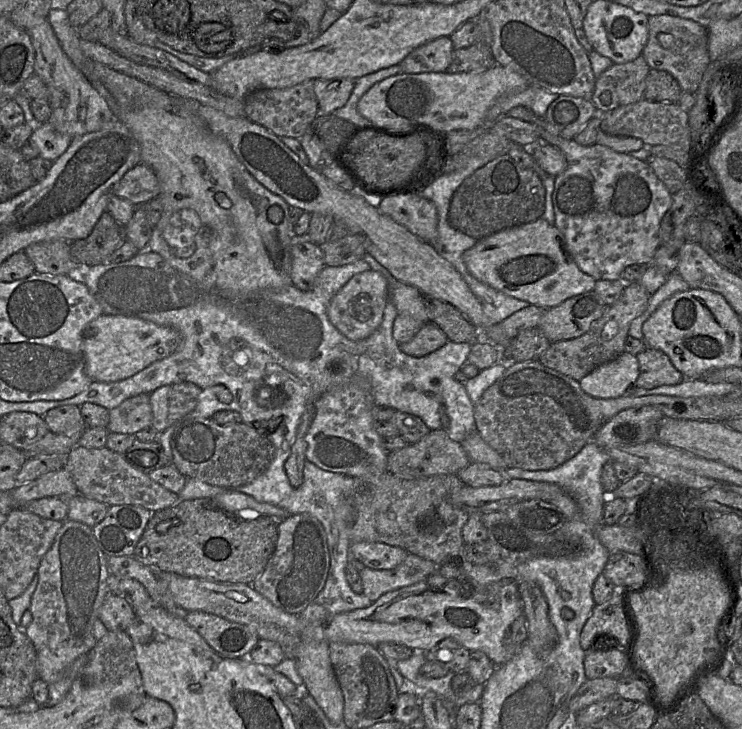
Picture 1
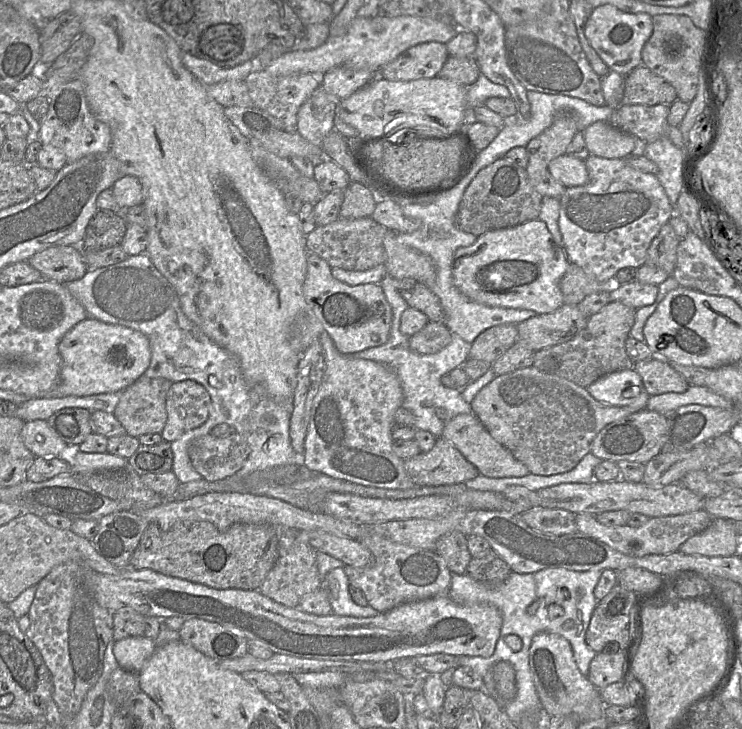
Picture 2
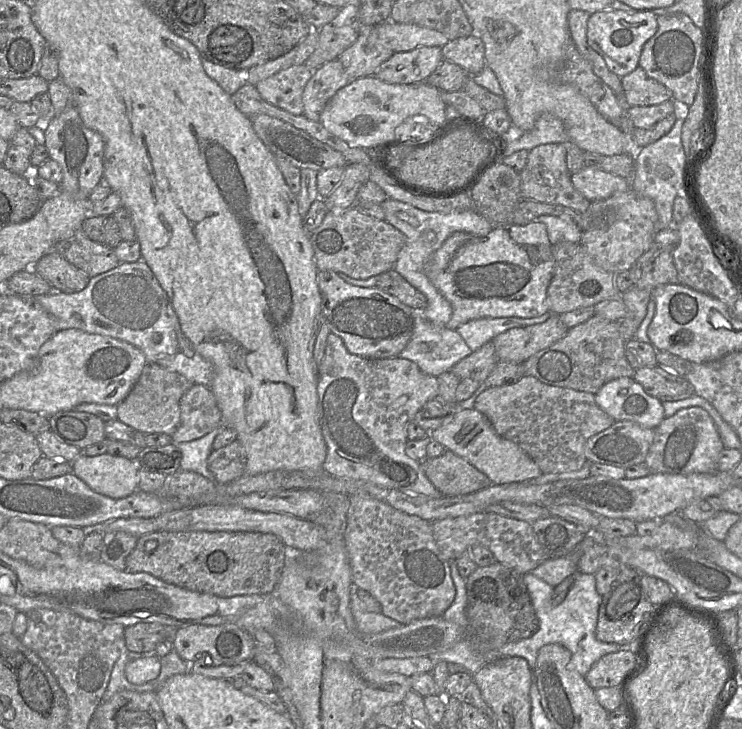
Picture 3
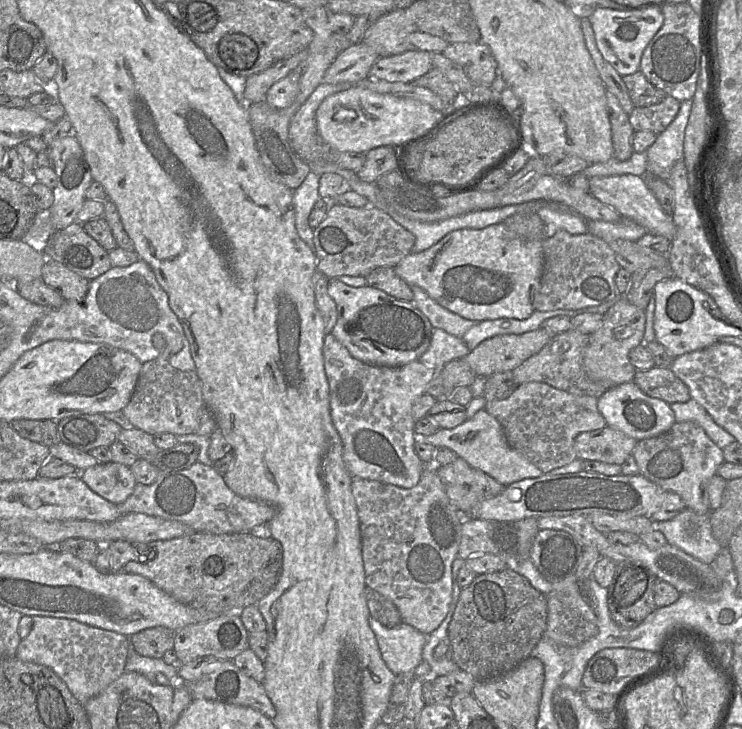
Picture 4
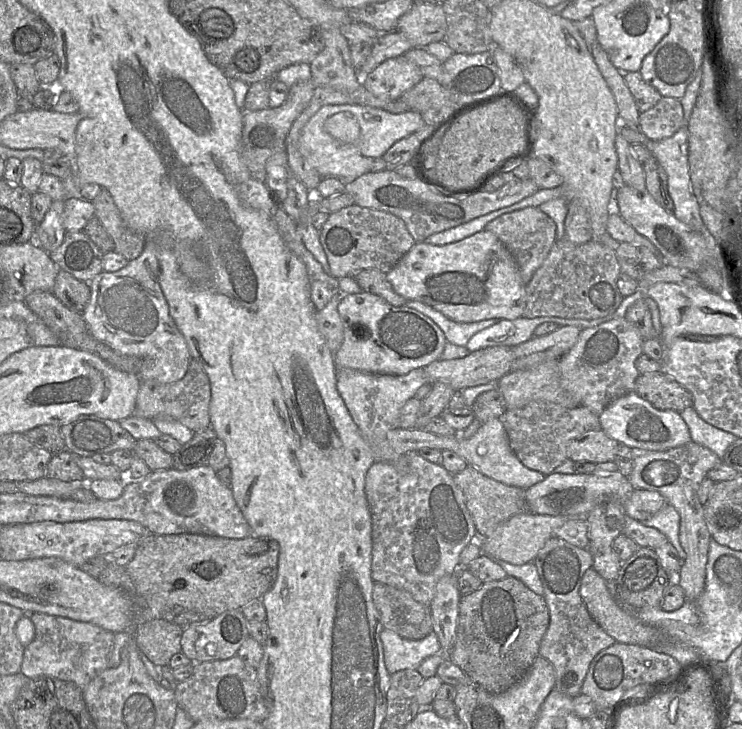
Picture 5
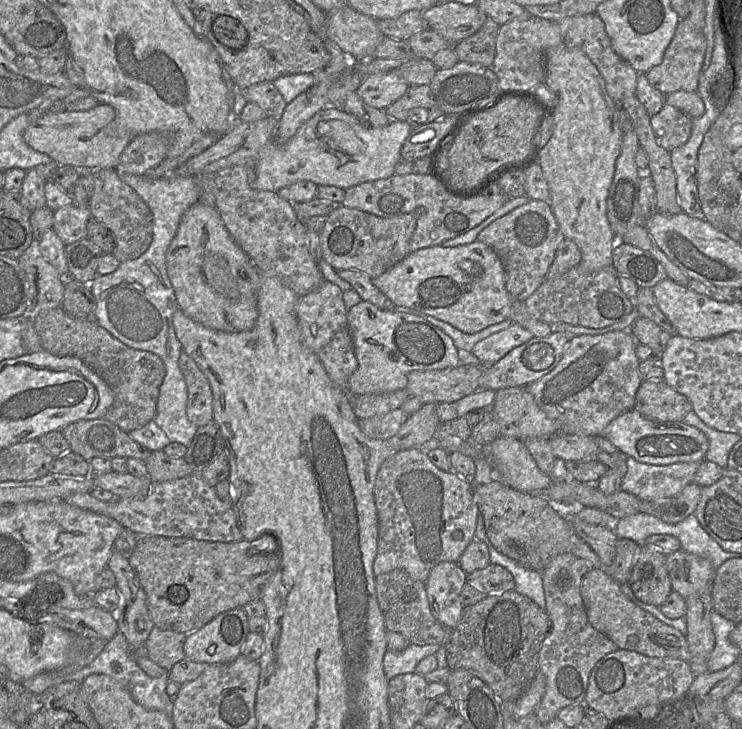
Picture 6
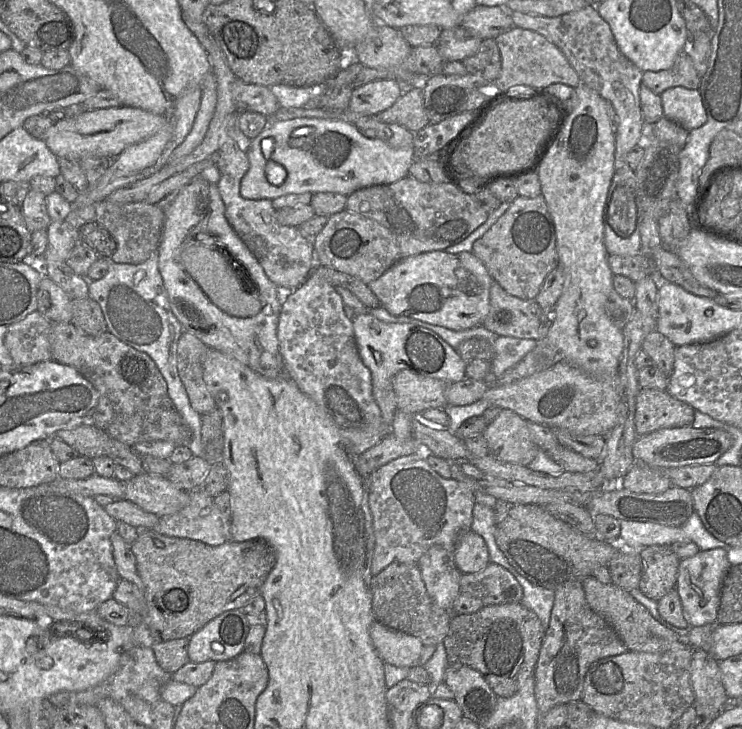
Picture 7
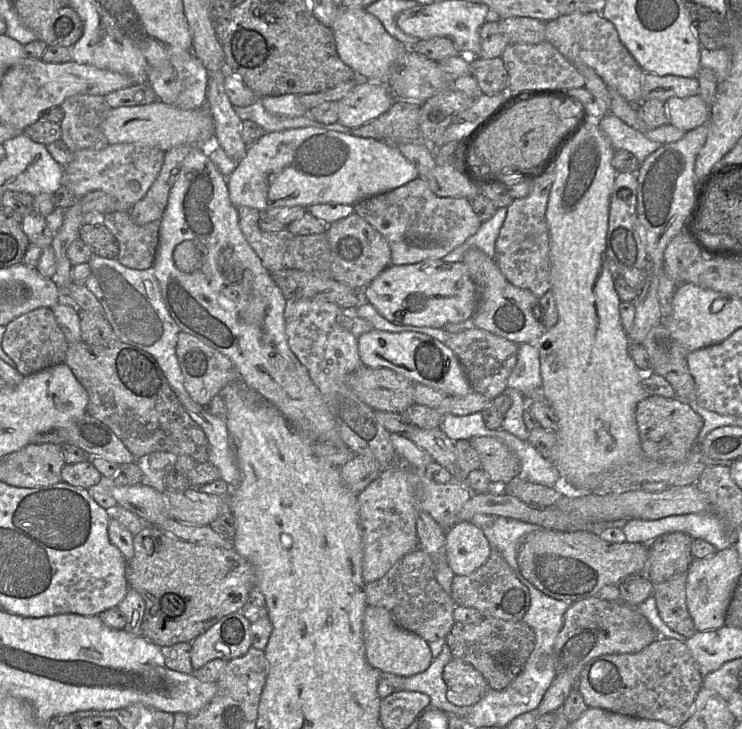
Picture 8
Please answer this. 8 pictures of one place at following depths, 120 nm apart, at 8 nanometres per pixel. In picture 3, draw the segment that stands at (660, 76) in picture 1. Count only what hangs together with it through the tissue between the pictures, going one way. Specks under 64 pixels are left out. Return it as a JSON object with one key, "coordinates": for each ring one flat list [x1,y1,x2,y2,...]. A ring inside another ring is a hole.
{"coordinates":[[638,66,621,78,627,107,652,106,672,99,672,92]]}

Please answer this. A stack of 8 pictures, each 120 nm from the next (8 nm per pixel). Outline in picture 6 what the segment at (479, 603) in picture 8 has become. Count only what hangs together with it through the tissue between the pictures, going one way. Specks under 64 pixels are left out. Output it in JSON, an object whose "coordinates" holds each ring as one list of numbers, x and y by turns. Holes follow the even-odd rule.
{"coordinates":[[492,563,467,574,466,582,485,595,497,595,515,589,512,574,503,566]]}

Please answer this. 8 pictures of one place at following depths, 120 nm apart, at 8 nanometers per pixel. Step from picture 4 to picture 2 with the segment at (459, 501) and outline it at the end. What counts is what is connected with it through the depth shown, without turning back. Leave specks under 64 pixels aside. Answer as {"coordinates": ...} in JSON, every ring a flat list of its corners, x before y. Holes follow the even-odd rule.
{"coordinates":[[443,437,434,447,406,459,405,470,417,485,439,486,462,484,479,476,477,468]]}

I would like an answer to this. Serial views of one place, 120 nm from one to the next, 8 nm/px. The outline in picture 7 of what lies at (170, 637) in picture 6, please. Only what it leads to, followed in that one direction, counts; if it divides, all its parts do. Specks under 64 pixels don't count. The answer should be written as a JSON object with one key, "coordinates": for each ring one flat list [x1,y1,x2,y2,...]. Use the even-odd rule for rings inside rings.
{"coordinates":[[178,638,168,641,153,641,151,648,158,665,164,671,173,674,190,661,188,645,189,638]]}

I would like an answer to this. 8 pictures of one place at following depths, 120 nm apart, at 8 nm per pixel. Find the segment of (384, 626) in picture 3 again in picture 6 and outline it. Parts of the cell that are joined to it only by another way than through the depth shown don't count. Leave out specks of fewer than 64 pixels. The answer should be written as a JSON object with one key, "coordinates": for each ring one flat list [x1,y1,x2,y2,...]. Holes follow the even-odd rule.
{"coordinates":[[409,644,401,651,388,650,383,657,383,670,386,679,389,681,397,675,415,672,417,664,426,656,436,654,440,645,415,645]]}

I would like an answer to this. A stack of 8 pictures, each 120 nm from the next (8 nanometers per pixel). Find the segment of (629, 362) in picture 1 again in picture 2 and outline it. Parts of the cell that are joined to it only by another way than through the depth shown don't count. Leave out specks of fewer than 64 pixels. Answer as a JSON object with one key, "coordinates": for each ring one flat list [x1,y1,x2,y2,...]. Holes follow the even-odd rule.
{"coordinates":[[634,368,606,374,585,389,601,403,630,406,636,411,646,409,650,397]]}

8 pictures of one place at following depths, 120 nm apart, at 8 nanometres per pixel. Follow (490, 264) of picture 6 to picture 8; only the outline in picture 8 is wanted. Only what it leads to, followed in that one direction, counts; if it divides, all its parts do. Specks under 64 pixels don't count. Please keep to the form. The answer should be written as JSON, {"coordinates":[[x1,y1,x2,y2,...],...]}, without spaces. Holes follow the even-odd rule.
{"coordinates":[[443,259,390,265,365,287,365,296,366,301,392,323,439,329,472,318,478,303,476,286,466,266]]}

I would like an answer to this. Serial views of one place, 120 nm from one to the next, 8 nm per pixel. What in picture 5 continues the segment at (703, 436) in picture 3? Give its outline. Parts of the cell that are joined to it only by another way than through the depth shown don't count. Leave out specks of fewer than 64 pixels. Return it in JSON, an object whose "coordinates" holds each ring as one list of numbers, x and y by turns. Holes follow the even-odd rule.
{"coordinates":[[693,441,664,451,631,448,633,470,628,480,634,489,645,489,660,493,667,505,677,509,680,515,679,540,686,553,679,573,679,585,686,600,695,601,705,586,705,567,711,534,704,519,704,506,698,497,698,489,707,472,721,462,710,449]]}

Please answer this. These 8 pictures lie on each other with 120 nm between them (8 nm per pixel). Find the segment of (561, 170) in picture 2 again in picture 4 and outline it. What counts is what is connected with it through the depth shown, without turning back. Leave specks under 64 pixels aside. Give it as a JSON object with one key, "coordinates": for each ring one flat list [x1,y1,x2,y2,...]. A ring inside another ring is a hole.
{"coordinates":[[635,175,595,176,589,179,589,193,598,201,616,210,621,217,643,226,649,234,673,240,676,227,672,215,667,214,648,189,642,177]]}

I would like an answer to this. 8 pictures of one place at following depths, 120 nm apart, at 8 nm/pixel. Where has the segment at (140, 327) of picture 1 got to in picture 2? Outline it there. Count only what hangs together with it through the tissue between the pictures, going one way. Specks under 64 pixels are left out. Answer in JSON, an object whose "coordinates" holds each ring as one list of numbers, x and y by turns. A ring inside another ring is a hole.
{"coordinates":[[86,318,68,331,59,343,59,352,62,358,62,367,59,383,52,391,52,398,121,392,143,375,151,360,150,343,143,333,94,318]]}

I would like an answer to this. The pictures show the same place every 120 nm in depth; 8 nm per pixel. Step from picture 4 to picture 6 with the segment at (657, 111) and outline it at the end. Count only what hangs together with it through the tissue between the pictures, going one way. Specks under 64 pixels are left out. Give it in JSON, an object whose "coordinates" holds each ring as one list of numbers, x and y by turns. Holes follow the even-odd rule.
{"coordinates":[[665,103,657,114,650,117,650,125,658,144,671,152,689,139,692,118]]}

